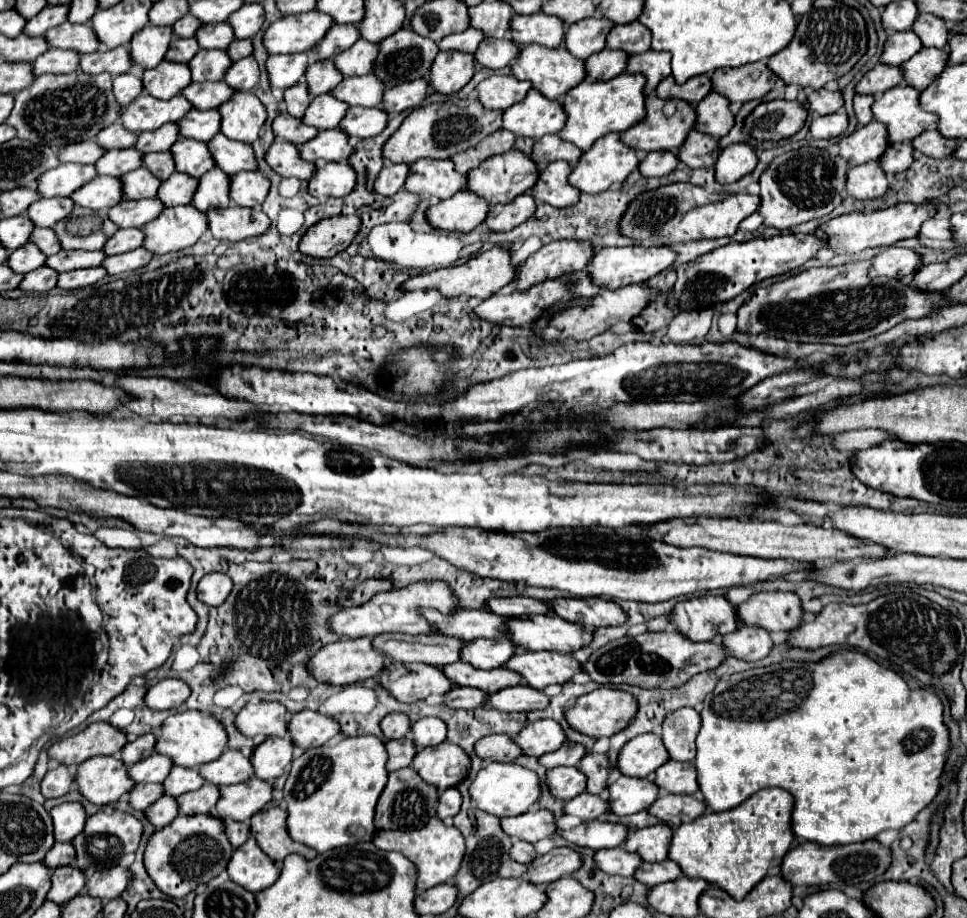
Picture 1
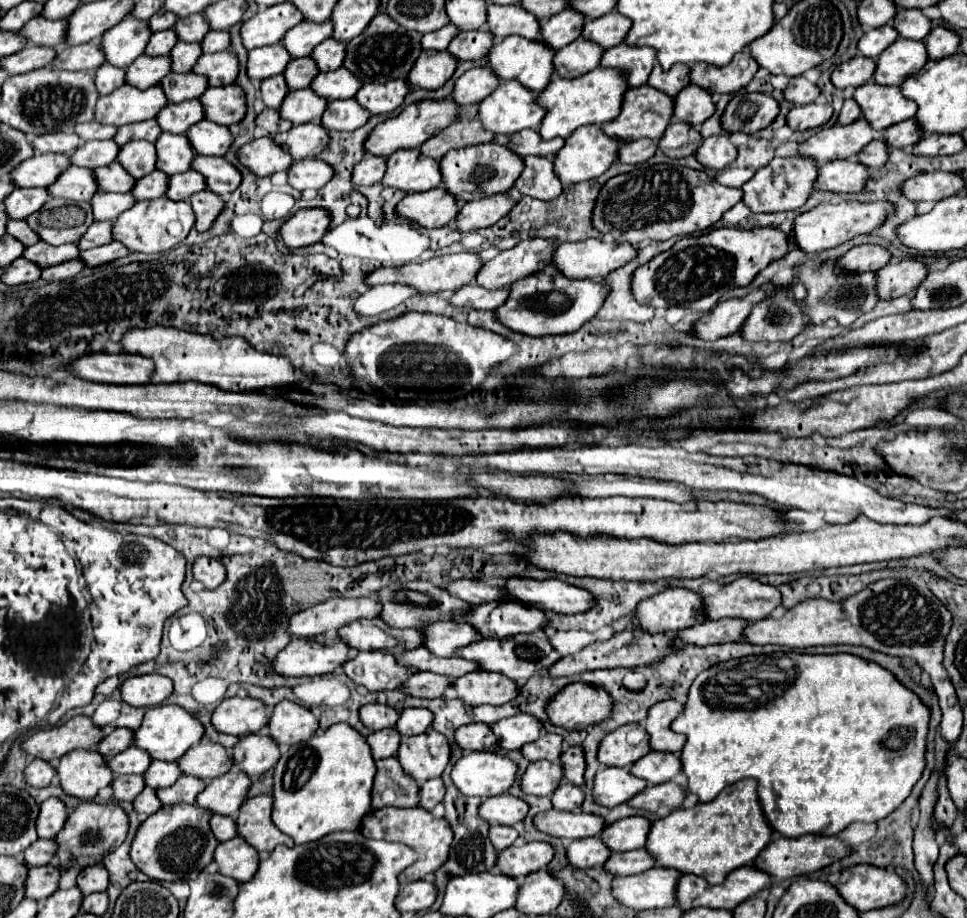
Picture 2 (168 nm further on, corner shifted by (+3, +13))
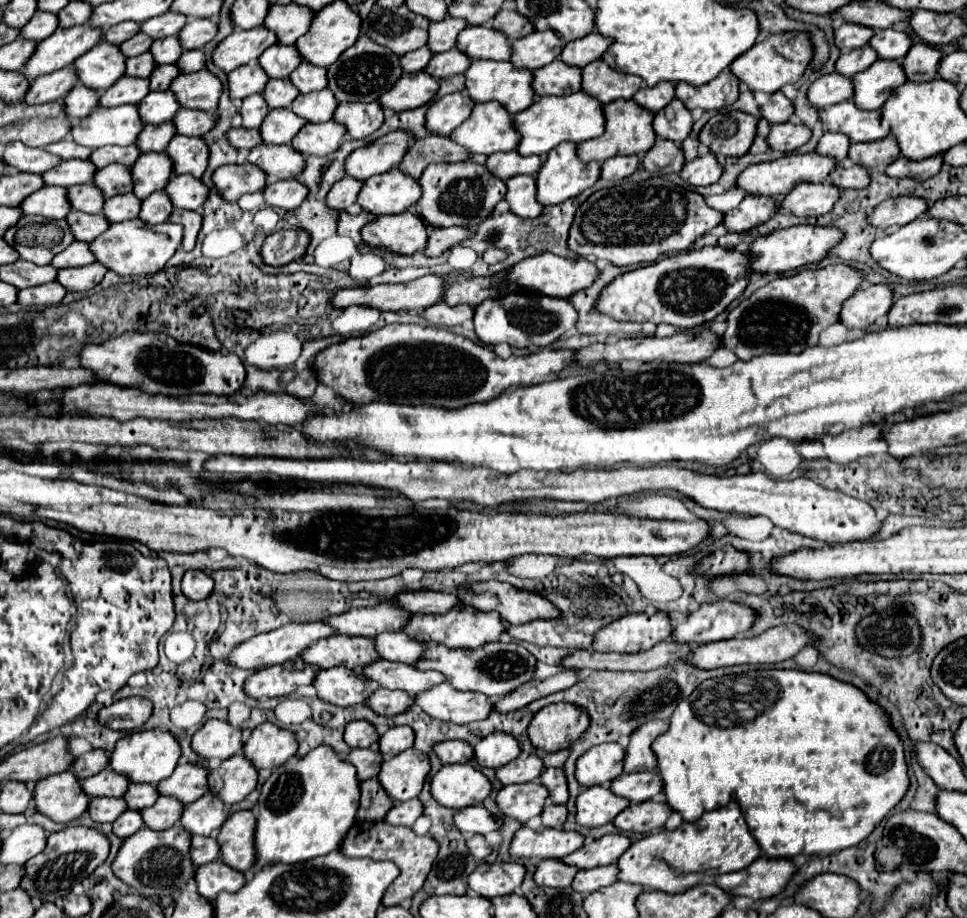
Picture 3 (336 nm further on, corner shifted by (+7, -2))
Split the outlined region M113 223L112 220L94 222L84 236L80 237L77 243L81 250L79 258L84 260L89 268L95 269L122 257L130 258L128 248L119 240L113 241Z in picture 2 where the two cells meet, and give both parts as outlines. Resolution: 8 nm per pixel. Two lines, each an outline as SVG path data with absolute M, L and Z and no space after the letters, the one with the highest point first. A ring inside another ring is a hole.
M112 220L97 221L88 228L88 231L84 233L84 236L80 237L77 243L80 250L91 250L91 248L97 248L97 246L105 246L113 242L113 229Z
M119 240L105 244L105 246L97 246L91 250L81 251L79 258L84 260L84 263L91 269L98 268L102 264L108 264L112 261L117 261L122 257L130 258L128 248L124 247Z

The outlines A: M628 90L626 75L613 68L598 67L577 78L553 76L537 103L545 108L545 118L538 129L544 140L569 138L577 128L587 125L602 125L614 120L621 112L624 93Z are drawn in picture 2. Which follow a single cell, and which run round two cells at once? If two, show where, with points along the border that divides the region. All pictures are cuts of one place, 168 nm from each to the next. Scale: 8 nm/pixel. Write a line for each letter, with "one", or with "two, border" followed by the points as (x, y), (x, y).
A: one

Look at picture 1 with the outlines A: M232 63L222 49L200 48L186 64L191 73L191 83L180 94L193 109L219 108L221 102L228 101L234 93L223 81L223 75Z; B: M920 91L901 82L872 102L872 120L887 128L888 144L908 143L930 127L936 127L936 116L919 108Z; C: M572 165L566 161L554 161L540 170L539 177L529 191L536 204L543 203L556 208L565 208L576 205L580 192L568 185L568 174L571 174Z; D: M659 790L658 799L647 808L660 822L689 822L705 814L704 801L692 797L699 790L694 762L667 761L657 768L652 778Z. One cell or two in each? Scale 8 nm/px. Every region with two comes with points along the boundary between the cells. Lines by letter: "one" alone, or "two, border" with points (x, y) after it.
A: two, border (222, 80), (206, 81), (191, 82)
B: one
C: one
D: two, border (659, 793), (675, 793), (690, 794)

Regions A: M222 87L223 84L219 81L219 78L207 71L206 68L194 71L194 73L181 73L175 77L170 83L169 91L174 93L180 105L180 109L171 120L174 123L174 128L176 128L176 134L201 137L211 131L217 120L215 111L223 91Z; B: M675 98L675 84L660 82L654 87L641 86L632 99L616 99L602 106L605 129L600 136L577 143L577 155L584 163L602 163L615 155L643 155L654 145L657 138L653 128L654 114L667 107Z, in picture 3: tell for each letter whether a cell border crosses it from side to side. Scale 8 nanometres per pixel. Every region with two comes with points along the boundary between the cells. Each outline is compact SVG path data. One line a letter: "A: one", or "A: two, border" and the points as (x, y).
A: two, border (180, 108), (197, 110), (214, 112)
B: two, border (631, 99), (642, 106), (653, 114)

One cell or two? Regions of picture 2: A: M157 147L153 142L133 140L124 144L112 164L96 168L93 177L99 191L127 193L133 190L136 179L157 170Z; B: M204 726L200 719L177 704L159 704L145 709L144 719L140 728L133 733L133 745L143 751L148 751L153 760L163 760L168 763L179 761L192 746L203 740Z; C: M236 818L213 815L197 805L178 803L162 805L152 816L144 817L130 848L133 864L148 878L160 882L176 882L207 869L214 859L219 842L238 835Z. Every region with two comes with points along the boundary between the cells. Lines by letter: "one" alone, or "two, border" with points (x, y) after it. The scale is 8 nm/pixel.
A: two, border (116, 162), (126, 170), (135, 179)
B: one
C: two, border (213, 815), (208, 820), (208, 824), (212, 834), (219, 841)

